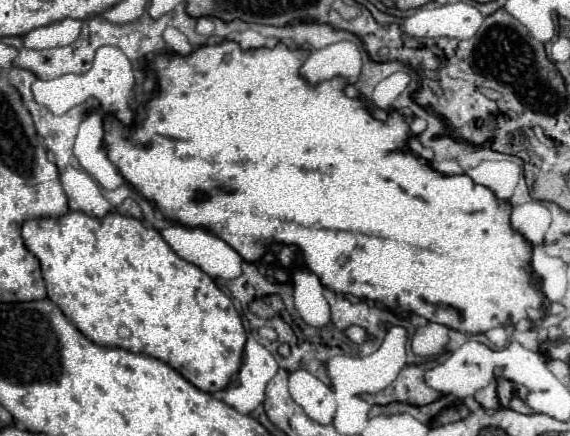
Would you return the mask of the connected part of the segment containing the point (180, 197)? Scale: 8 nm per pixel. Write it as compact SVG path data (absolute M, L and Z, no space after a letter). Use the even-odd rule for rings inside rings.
M228 40L214 46L200 46L188 58L182 58L178 54L158 54L154 68L158 72L156 82L160 90L146 104L148 118L144 120L144 124L126 130L114 116L104 118L104 148L108 152L108 158L118 166L122 178L128 180L144 198L154 202L166 218L178 220L184 226L208 228L210 234L222 238L232 248L236 248L246 262L262 260L270 242L298 244L300 254L304 258L304 266L312 270L320 278L320 282L326 288L332 288L336 294L352 294L360 300L384 302L396 312L412 310L430 322L440 322L446 326L450 326L450 314L436 314L436 308L452 306L458 310L458 320L456 324L452 324L452 328L466 334L482 334L494 326L504 326L508 318L512 318L512 322L516 324L518 320L526 318L528 308L540 308L544 302L542 294L530 286L530 276L524 270L526 262L532 256L532 246L510 228L510 204L498 200L494 192L486 186L474 184L470 176L442 176L434 172L424 158L414 158L410 152L406 152L404 142L412 136L412 132L408 124L404 124L402 114L392 112L388 122L374 120L374 116L362 106L360 100L350 100L344 96L342 90L346 86L346 80L332 78L328 82L310 86L298 72L306 56L308 50L292 52L284 44L278 44L272 50L260 48L244 52L236 42ZM198 192L202 192L206 200L194 200Z

